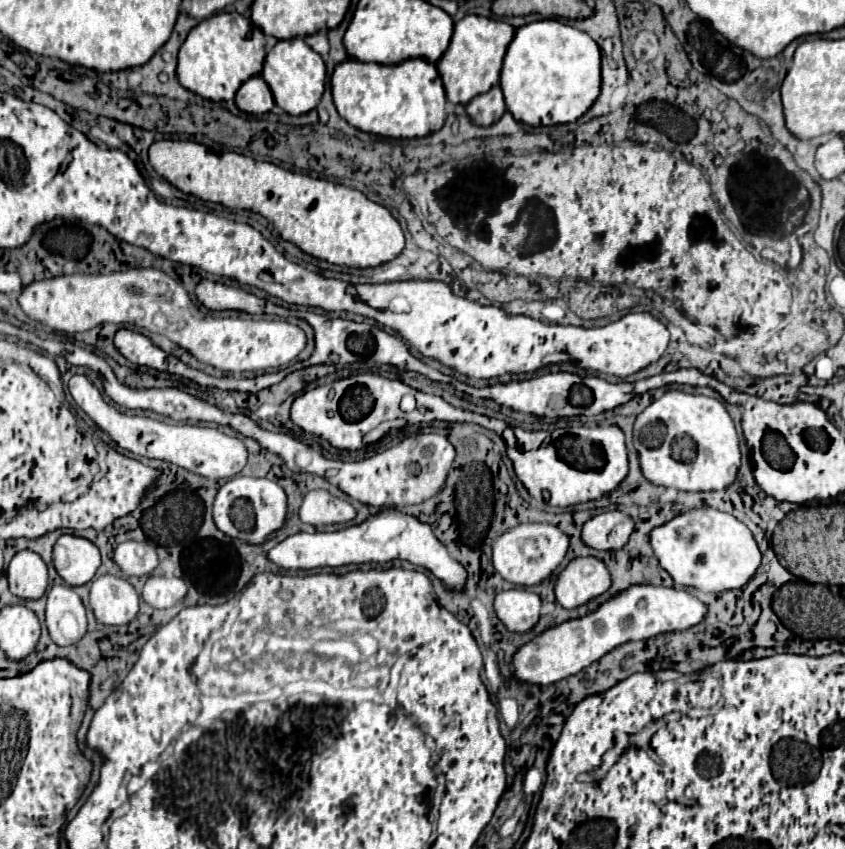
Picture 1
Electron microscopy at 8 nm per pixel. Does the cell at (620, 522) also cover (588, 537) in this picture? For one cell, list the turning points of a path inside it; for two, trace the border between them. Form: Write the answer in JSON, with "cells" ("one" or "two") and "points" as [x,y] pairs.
{"cells":"one","points":[[617,520]]}

